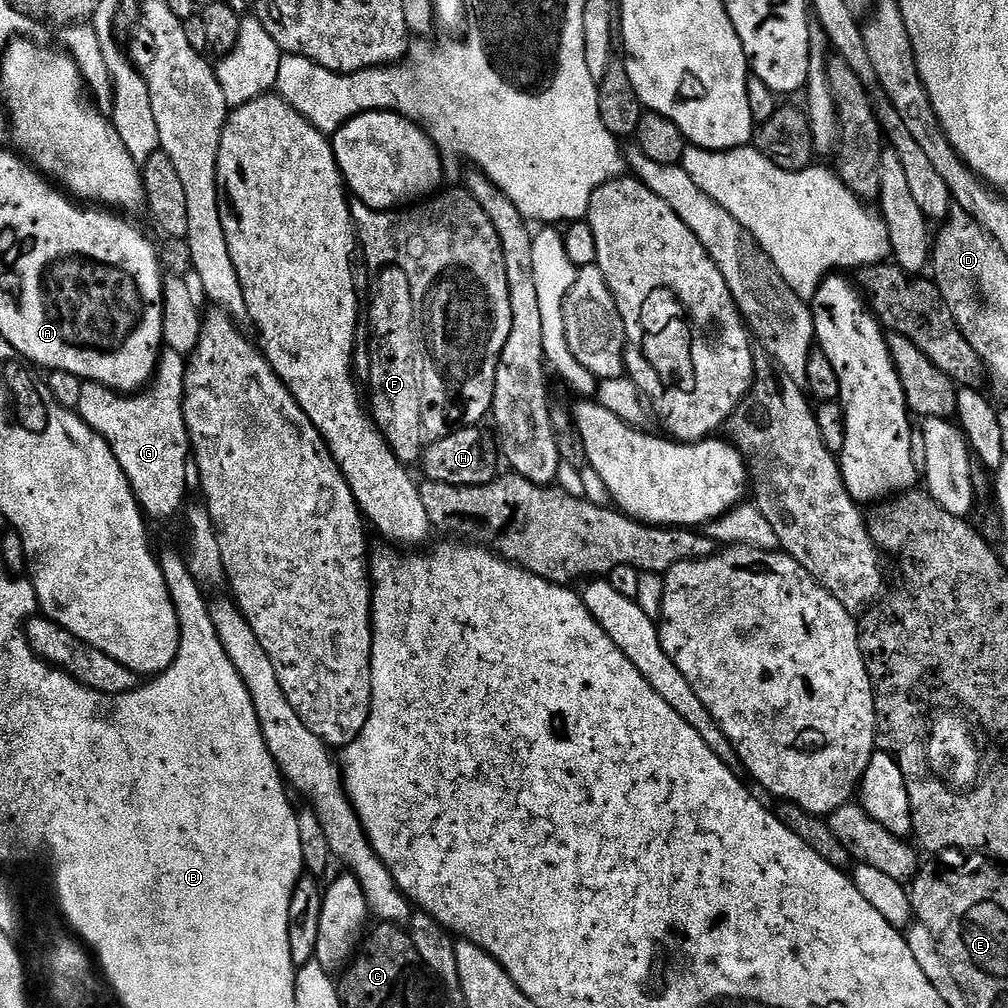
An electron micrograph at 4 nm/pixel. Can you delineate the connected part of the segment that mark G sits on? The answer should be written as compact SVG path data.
M165 347L163 351L161 351L160 361L156 363L155 376L152 377L150 383L143 390L135 394L121 394L112 391L112 389L107 388L106 386L91 382L85 383L84 389L82 390L82 398L80 399L80 406L78 409L81 418L83 418L83 420L85 420L99 436L106 438L106 442L114 450L114 458L118 458L118 466L122 466L126 478L134 490L136 501L138 501L141 509L143 509L151 519L153 516L156 520L168 520L180 507L182 507L181 509L185 507L184 495L188 492L188 468L190 472L190 441L188 439L188 431L186 430L186 418L184 417L184 383L186 382L187 369L186 357L182 354L178 354L172 348Z

